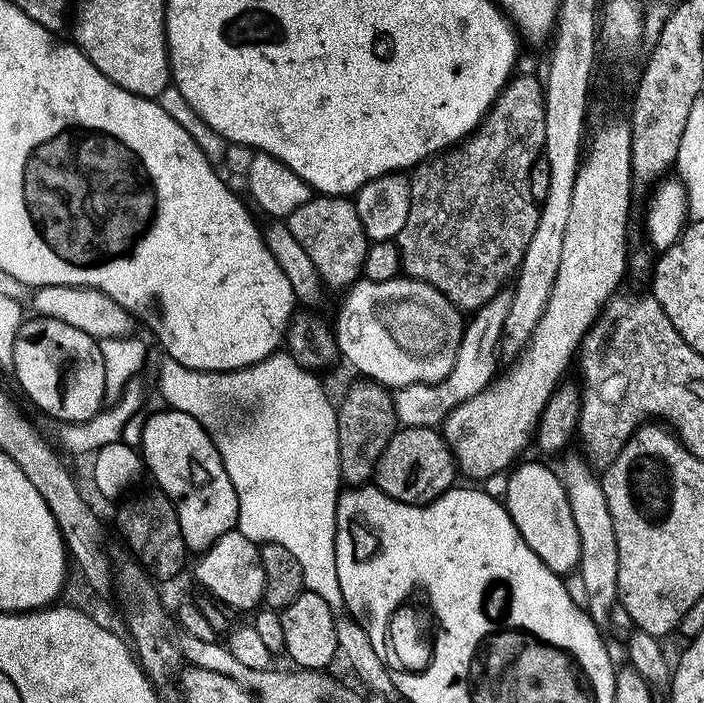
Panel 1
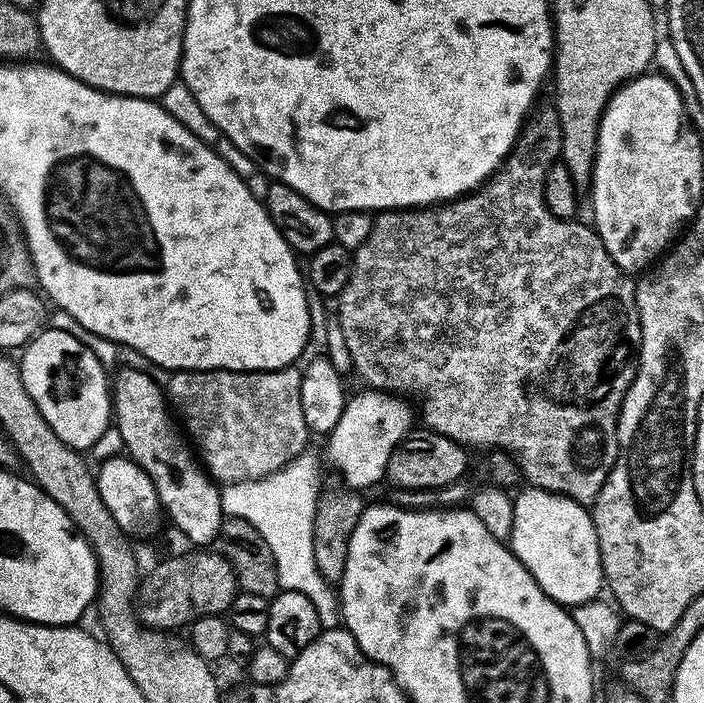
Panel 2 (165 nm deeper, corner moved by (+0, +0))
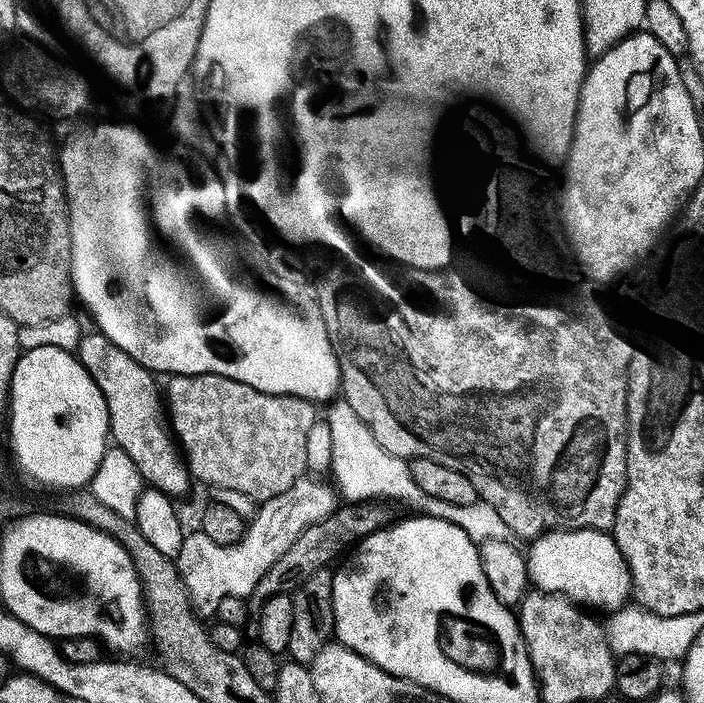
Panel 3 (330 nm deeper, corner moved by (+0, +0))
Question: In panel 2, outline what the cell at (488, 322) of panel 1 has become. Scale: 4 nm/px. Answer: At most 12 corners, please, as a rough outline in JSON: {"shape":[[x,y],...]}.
{"shape":[[401,395],[347,399],[326,452],[353,490],[385,479],[412,426]]}

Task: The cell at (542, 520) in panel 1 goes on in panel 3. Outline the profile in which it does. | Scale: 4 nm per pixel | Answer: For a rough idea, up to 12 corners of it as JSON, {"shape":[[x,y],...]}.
{"shape":[[599,528],[546,532],[528,579],[573,604],[623,608],[632,575]]}

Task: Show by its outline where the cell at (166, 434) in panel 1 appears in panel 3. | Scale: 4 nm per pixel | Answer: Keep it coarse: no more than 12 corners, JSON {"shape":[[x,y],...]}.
{"shape":[[98,330],[78,359],[106,398],[111,443],[145,485],[190,473],[157,377]]}

